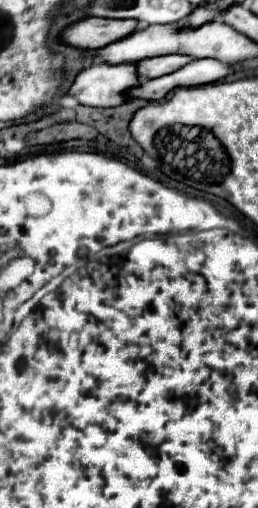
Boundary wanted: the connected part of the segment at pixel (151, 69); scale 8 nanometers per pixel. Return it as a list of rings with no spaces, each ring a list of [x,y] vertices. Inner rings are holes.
[[[182,54],[146,58],[146,60],[138,62],[138,76],[142,76],[142,82],[150,80],[150,78],[158,78],[158,76],[170,74],[170,72],[186,66],[190,60],[192,60],[190,56],[182,56]]]

